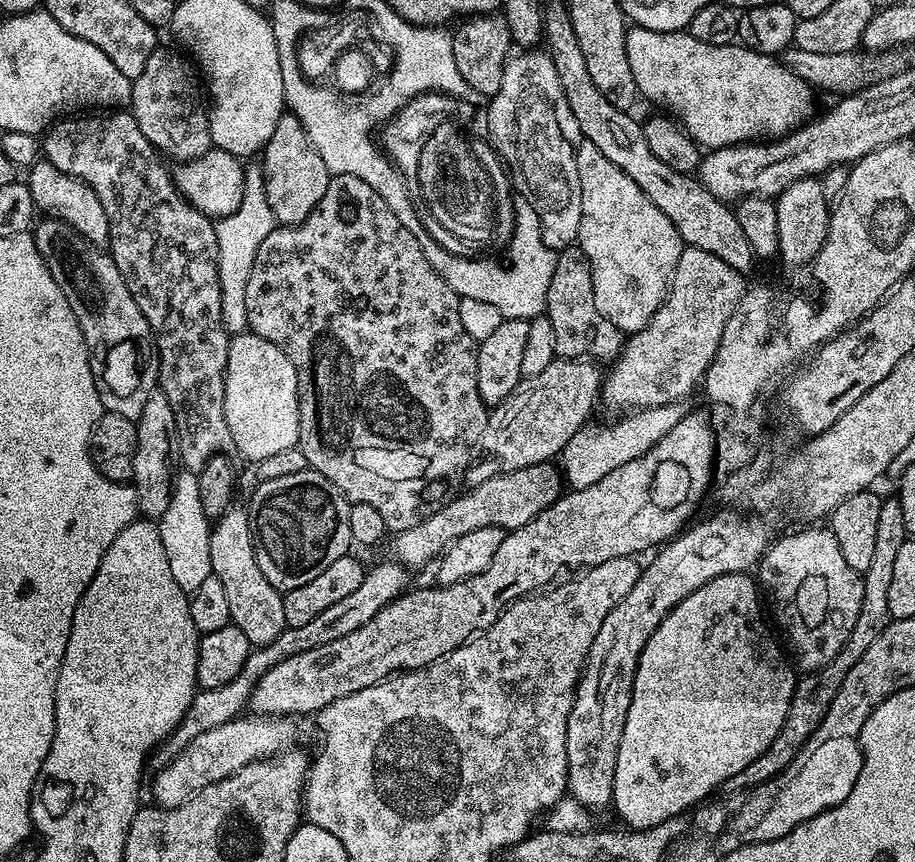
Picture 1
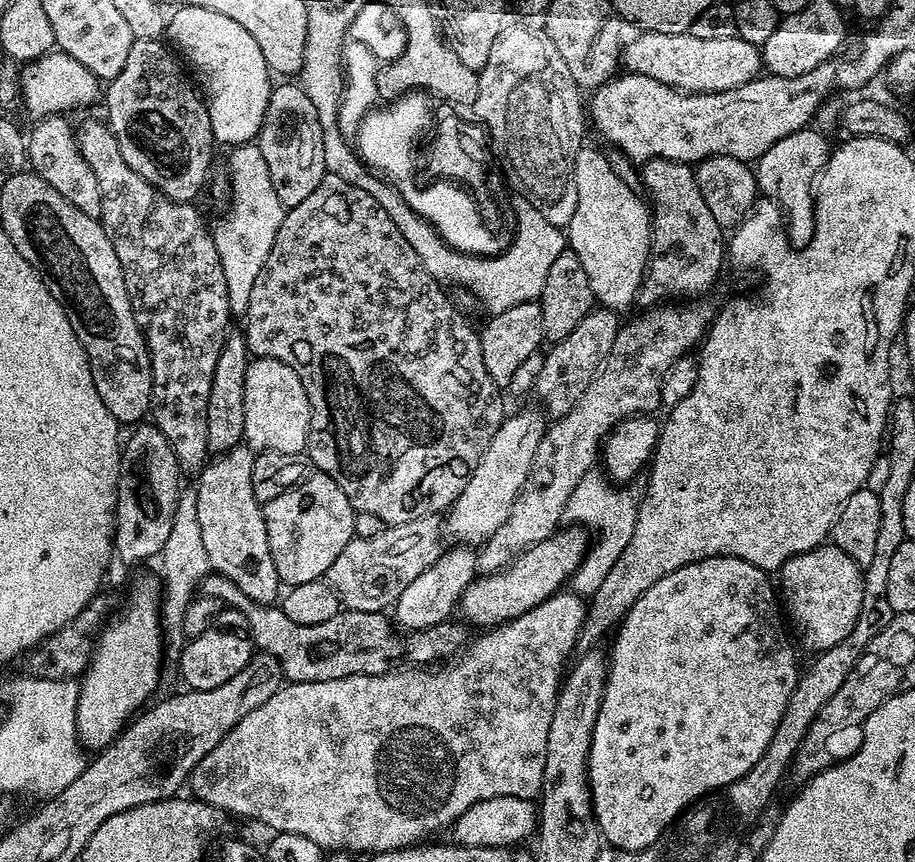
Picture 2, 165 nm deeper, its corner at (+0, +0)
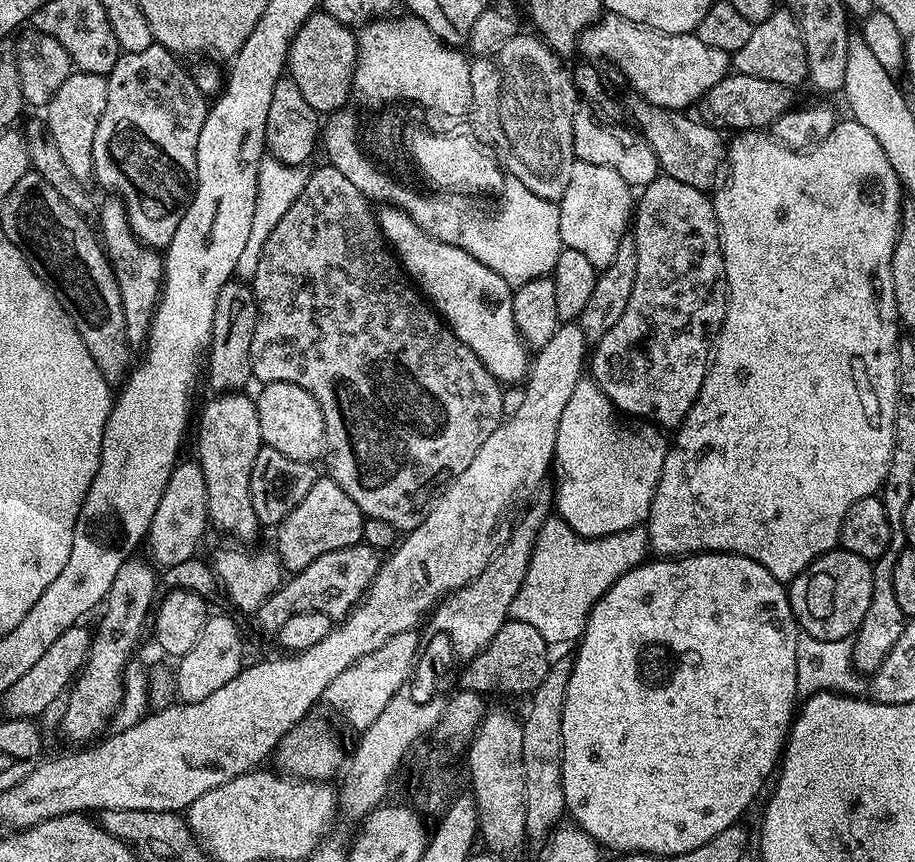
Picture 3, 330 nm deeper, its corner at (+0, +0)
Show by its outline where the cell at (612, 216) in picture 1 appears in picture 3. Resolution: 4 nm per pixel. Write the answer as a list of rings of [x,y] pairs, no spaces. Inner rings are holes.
[[[575,159],[570,166],[570,186],[566,186],[566,194],[558,202],[560,209],[560,242],[565,248],[578,250],[598,270],[614,262],[614,254],[618,254],[618,246],[630,228],[634,216],[634,192],[628,184],[610,166],[594,166],[594,162],[582,162]]]

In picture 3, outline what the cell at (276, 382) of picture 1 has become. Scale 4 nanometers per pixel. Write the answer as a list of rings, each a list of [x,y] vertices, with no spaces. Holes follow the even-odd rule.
[[[274,382],[259,389],[260,396],[255,397],[260,423],[260,439],[267,447],[282,450],[286,458],[316,462],[323,457],[324,419],[318,402],[302,386],[290,382]]]

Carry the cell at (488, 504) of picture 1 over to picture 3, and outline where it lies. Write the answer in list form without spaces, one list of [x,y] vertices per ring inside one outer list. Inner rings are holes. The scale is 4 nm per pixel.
[[[363,542],[342,550],[330,550],[330,554],[314,558],[314,562],[310,562],[310,566],[306,566],[301,572],[289,575],[281,583],[280,589],[261,608],[256,609],[256,624],[262,631],[275,634],[282,622],[294,618],[294,614],[311,612],[326,614],[333,621],[339,622],[363,600],[381,563],[381,553]]]

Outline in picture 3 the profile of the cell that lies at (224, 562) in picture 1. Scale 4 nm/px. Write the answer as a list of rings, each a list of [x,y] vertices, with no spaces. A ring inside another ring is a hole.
[[[243,391],[238,392],[225,392],[223,394],[213,395],[212,401],[205,406],[200,412],[200,429],[196,432],[196,452],[198,457],[198,463],[202,466],[202,472],[206,474],[206,492],[208,494],[208,518],[213,529],[221,528],[224,532],[229,532],[232,536],[237,536],[237,541],[240,542],[252,542],[256,536],[256,531],[262,528],[260,519],[254,514],[254,502],[250,502],[250,470],[254,470],[254,458],[258,458],[258,450],[262,447],[262,441],[260,439],[260,423],[258,422],[258,410],[256,409],[255,399],[250,395],[245,394]]]

